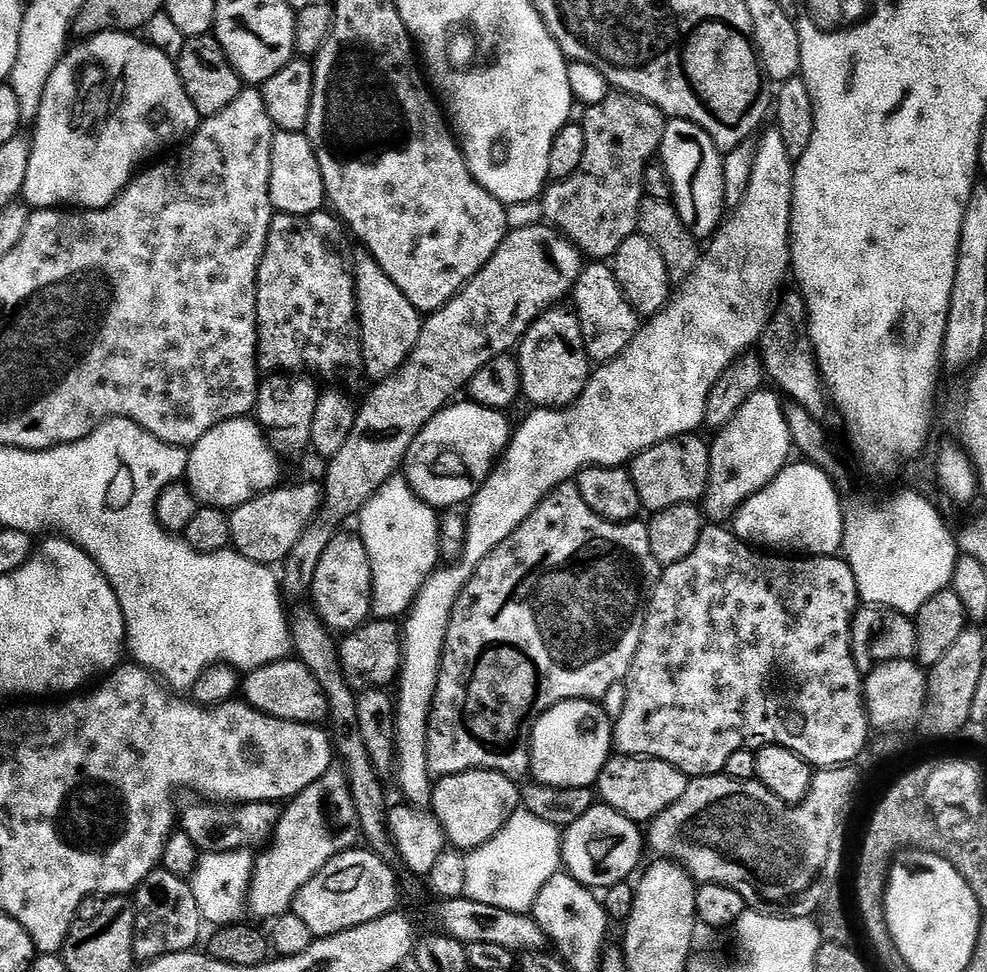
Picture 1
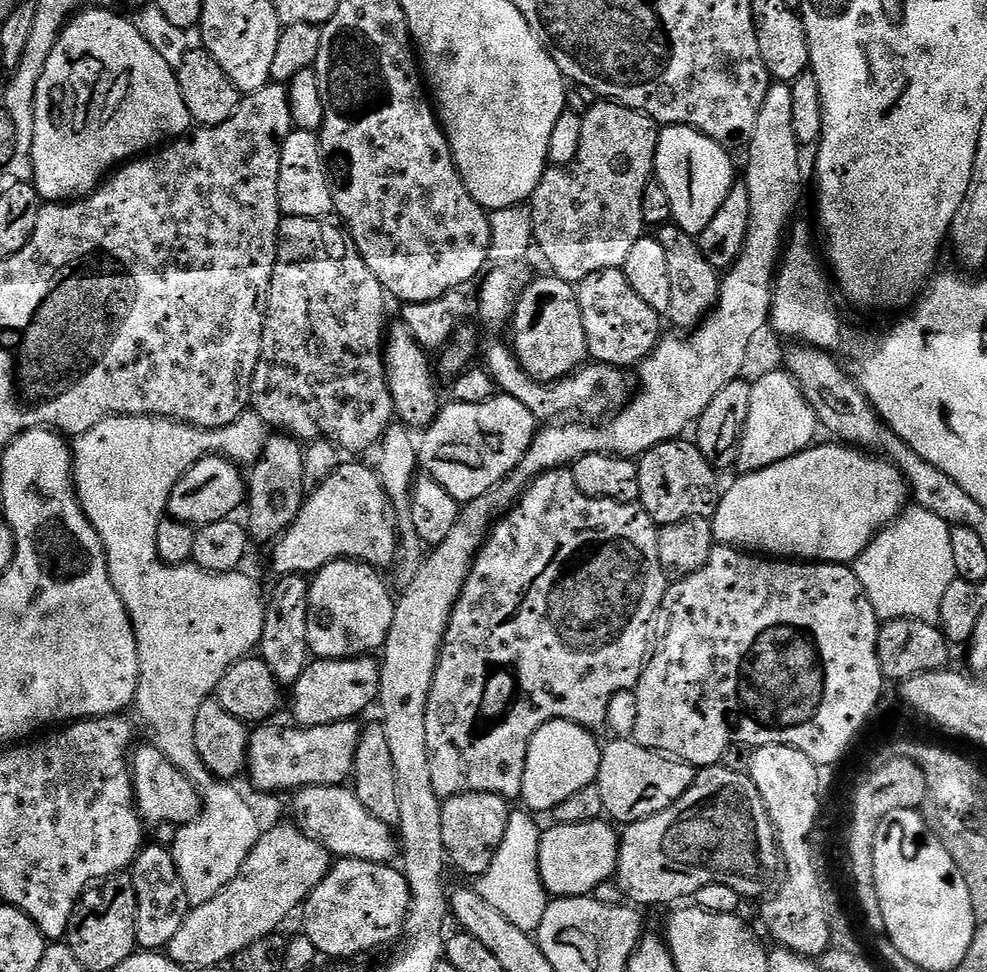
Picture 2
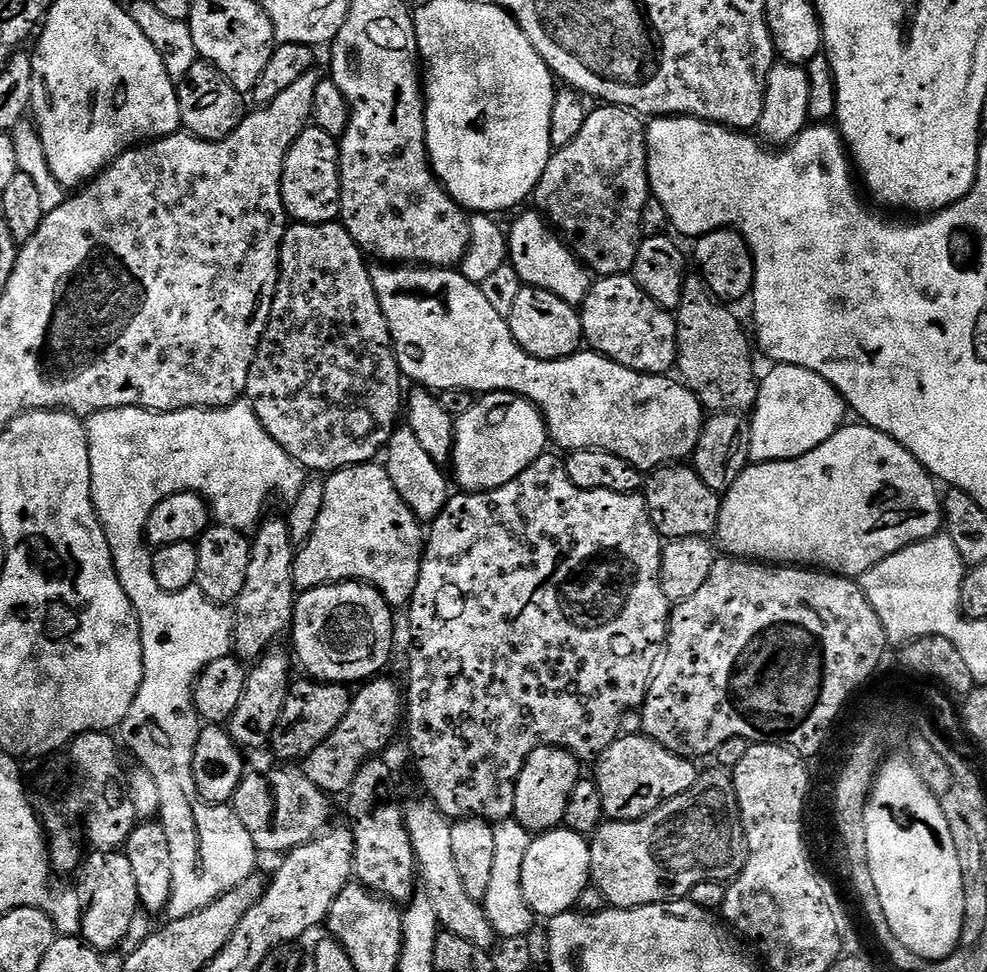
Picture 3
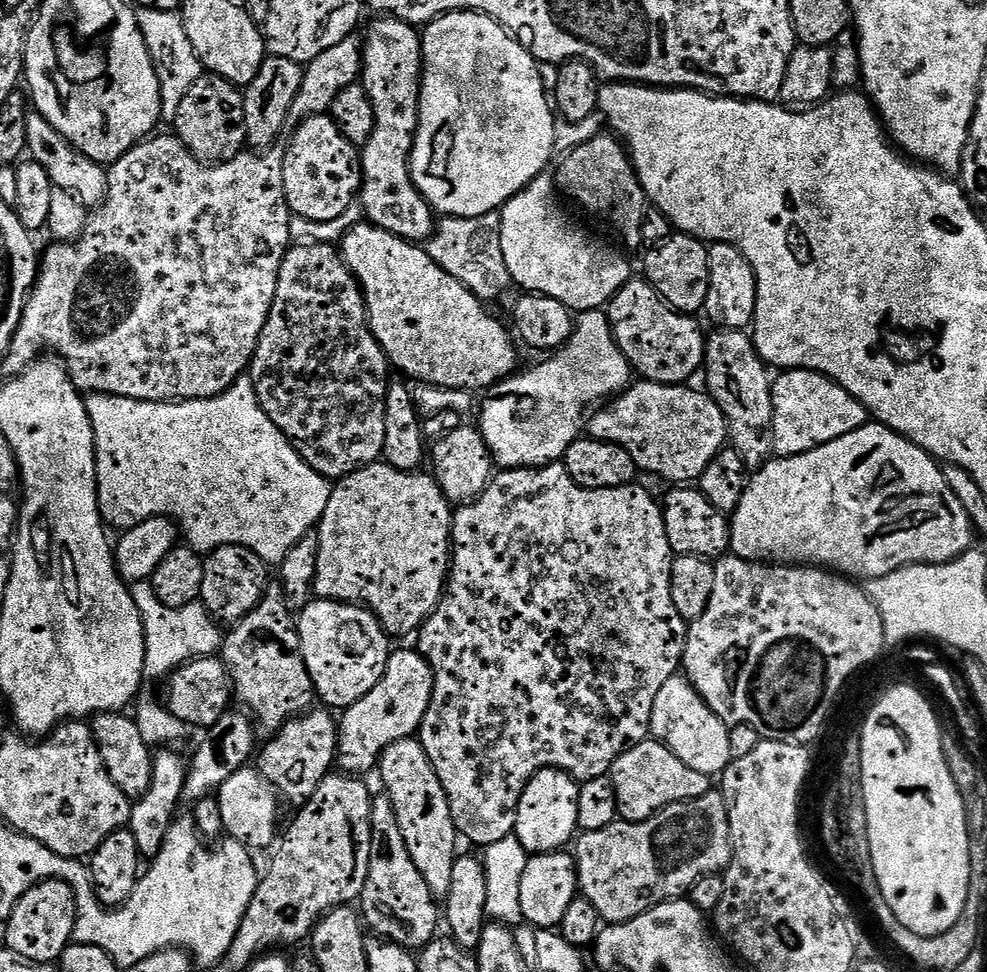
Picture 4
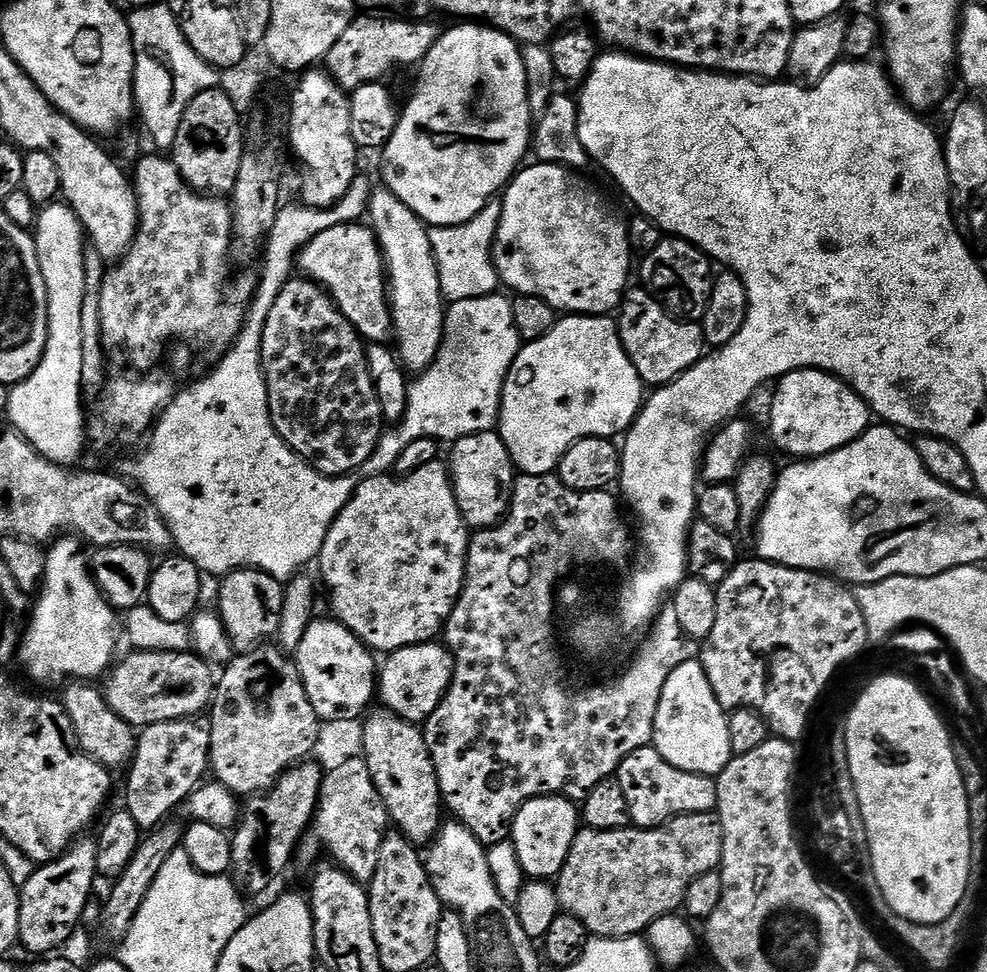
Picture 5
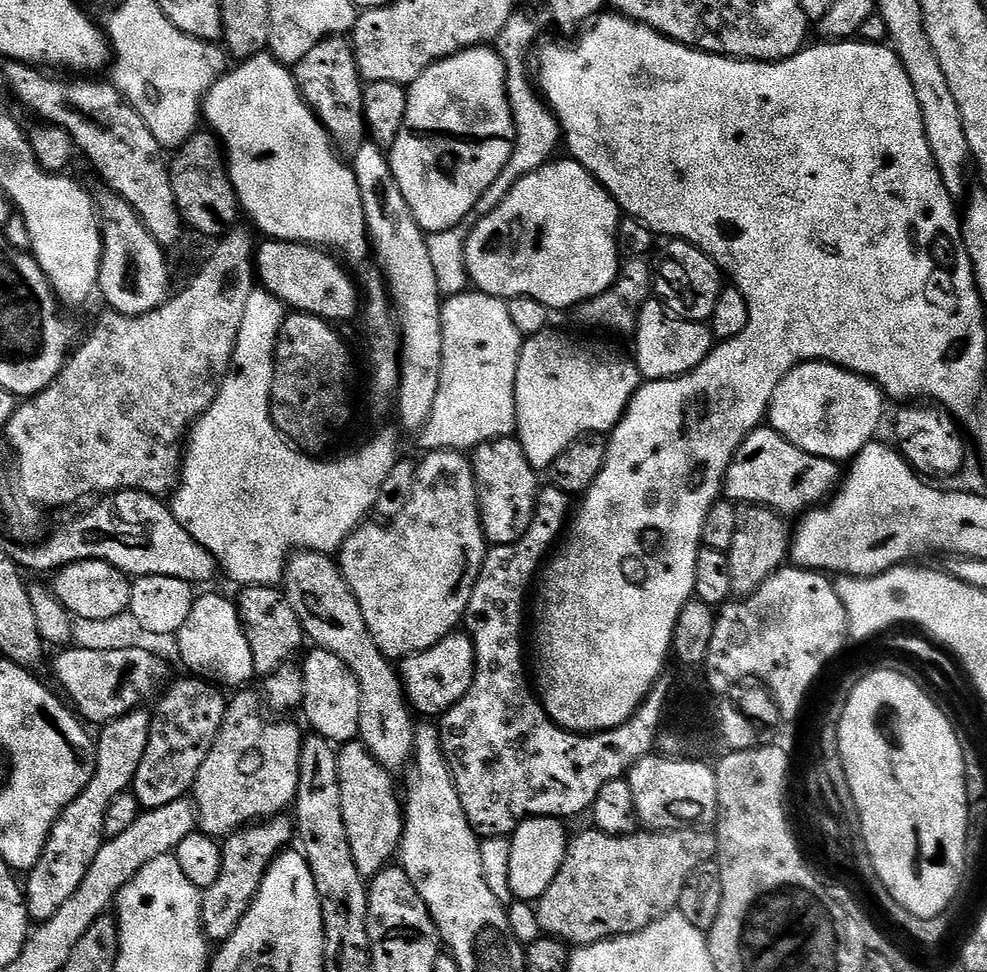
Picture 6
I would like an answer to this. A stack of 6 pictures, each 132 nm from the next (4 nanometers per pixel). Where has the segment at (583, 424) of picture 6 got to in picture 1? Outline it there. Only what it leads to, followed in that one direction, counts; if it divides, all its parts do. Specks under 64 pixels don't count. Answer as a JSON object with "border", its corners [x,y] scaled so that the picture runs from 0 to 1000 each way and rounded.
{"border":[[[459,414],[448,421],[426,443],[415,459],[407,478],[408,489],[421,506],[437,523],[458,525],[473,520],[492,496],[504,473],[515,464],[520,437],[506,420],[493,420],[477,414]]]}

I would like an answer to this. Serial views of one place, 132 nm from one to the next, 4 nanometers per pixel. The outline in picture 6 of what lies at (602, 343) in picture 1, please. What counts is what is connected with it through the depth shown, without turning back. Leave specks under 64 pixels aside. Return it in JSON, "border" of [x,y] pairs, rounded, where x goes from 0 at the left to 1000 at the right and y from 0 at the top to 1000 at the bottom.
{"border":[[[669,308],[656,309],[650,315],[646,335],[642,343],[644,350],[644,380],[653,392],[683,391],[703,382],[717,367],[723,357],[720,336],[708,329],[693,329],[678,321]]]}

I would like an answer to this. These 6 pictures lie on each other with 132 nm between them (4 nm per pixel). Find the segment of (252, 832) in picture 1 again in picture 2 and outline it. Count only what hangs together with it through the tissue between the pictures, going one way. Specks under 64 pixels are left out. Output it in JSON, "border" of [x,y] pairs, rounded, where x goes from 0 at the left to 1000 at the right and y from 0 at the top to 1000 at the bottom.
{"border":[[[146,763],[132,778],[134,818],[138,823],[138,833],[142,843],[151,849],[177,848],[185,850],[200,844],[205,834],[205,820],[198,809],[152,763]]]}

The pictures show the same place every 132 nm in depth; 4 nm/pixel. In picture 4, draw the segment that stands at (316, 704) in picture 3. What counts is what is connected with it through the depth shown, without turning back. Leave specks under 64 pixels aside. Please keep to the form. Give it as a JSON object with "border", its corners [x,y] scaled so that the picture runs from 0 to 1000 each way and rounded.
{"border":[[[320,726],[291,741],[261,774],[261,792],[289,824],[297,829],[309,827],[322,809],[337,793],[344,751],[342,741],[331,727]]]}

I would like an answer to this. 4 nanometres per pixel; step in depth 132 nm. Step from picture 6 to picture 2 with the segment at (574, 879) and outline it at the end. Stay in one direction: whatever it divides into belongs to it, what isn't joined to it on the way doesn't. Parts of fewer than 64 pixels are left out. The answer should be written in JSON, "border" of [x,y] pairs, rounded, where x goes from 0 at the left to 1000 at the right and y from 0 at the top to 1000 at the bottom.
{"border":[[[722,788],[706,793],[699,813],[695,813],[695,817],[687,821],[687,825],[631,853],[622,904],[626,907],[633,927],[641,931],[684,931],[689,928],[684,926],[689,926],[692,922],[704,923],[711,912],[720,909],[740,912],[740,916],[744,916],[751,924],[773,923],[774,909],[781,907],[786,892],[789,894],[791,889],[786,855],[780,846],[776,825],[772,825],[772,817],[768,817],[768,809],[764,809],[761,797],[758,794],[745,794],[732,788]]]}

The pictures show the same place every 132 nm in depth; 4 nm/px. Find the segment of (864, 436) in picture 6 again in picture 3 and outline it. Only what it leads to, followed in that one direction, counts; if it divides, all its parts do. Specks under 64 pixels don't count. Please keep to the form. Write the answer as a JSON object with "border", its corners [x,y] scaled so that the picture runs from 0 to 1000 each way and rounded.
{"border":[[[786,374],[778,384],[773,384],[769,392],[770,400],[766,418],[760,425],[760,459],[758,460],[758,472],[763,477],[779,477],[785,473],[803,473],[837,455],[850,440],[857,435],[857,417],[855,409],[837,389],[817,381],[813,377],[803,374]]]}

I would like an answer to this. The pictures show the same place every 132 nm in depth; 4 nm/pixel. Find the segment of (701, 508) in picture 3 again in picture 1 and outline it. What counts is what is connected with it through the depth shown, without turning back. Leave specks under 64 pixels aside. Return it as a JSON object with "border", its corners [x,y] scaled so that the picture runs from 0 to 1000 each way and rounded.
{"border":[[[698,447],[672,453],[670,457],[664,457],[653,465],[648,465],[643,473],[639,474],[638,485],[642,492],[642,500],[646,500],[649,524],[663,528],[675,525],[679,521],[712,515],[713,507],[717,505],[719,461],[707,450],[708,448]]]}

